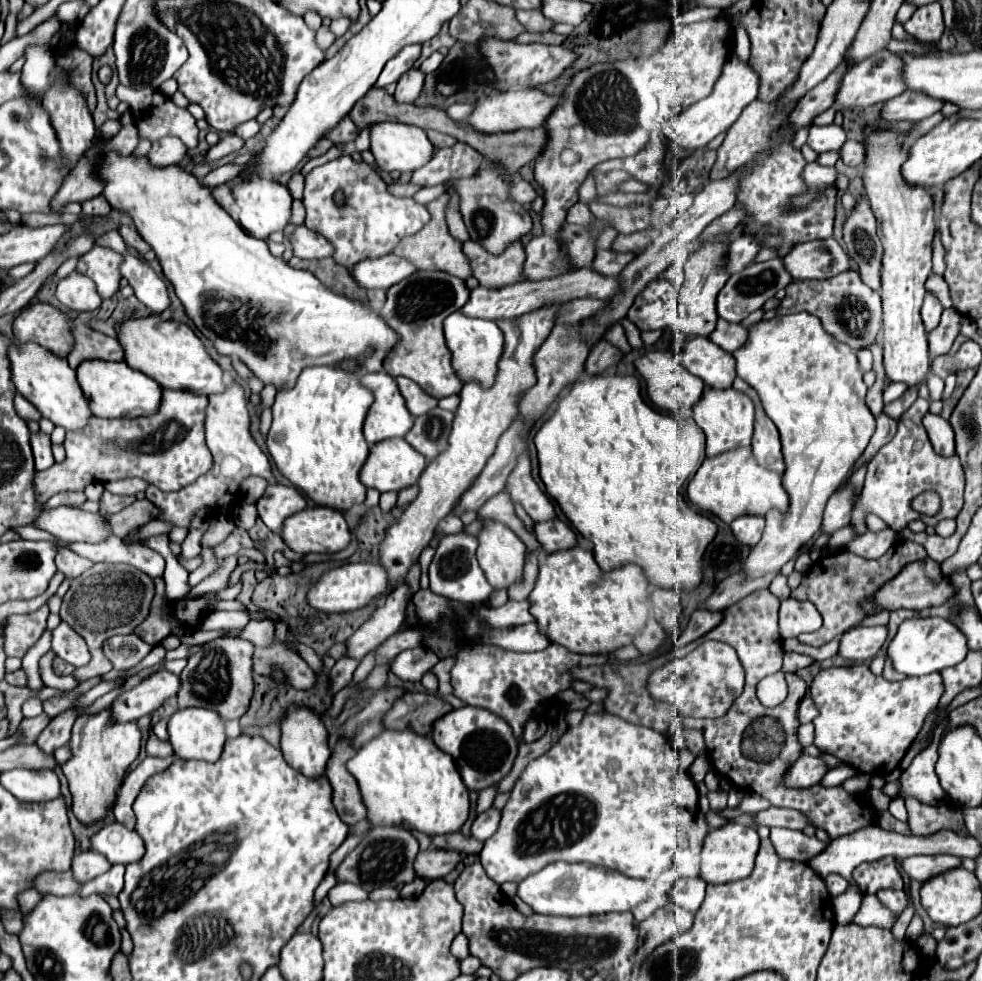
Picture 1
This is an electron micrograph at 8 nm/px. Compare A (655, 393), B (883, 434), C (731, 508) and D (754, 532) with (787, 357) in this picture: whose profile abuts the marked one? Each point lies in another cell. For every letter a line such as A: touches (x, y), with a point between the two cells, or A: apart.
A: apart
B: touches (869, 440)
C: touches (787, 495)
D: touches (762, 533)

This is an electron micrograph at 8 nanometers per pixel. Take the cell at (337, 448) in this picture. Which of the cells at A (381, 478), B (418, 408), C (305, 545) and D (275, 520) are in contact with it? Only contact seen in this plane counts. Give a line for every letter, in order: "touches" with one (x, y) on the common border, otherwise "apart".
A: touches (361, 469)
B: apart
C: touches (331, 507)
D: touches (300, 491)

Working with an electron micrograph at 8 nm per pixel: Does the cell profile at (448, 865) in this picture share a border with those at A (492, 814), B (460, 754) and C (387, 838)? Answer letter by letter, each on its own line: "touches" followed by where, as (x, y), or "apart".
A: apart
B: apart
C: touches (413, 864)

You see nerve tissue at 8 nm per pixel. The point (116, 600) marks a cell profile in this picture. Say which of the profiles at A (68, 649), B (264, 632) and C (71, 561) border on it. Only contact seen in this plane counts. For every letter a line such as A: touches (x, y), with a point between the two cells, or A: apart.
A: touches (83, 639)
B: apart
C: touches (83, 572)

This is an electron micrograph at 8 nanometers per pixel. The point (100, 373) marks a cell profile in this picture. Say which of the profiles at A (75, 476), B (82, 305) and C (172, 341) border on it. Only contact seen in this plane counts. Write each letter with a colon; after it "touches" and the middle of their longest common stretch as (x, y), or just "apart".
A: touches (133, 418)
B: apart
C: touches (143, 373)

